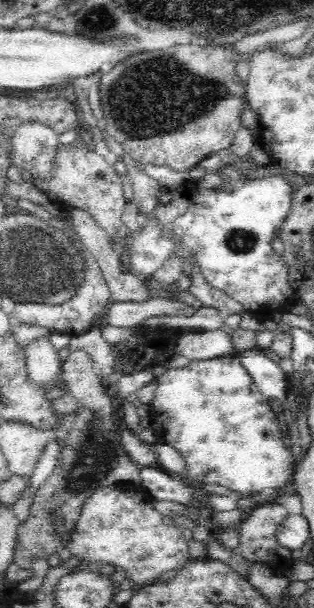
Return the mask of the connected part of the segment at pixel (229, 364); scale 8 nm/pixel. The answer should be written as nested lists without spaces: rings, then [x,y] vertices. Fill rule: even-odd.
[[[232,355],[224,356],[221,358],[209,359],[207,361],[191,361],[187,367],[183,369],[170,368],[164,371],[160,376],[156,377],[157,389],[155,391],[155,398],[151,401],[149,425],[150,429],[154,432],[156,441],[158,443],[166,443],[174,447],[183,457],[188,471],[187,478],[195,481],[196,483],[213,483],[215,485],[222,485],[235,493],[241,494],[255,494],[264,489],[280,490],[285,487],[294,475],[295,467],[298,463],[298,458],[292,456],[290,448],[285,446],[281,432],[278,427],[277,417],[279,410],[268,406],[268,399],[265,398],[260,390],[255,386],[249,372],[241,366],[239,359]]]

